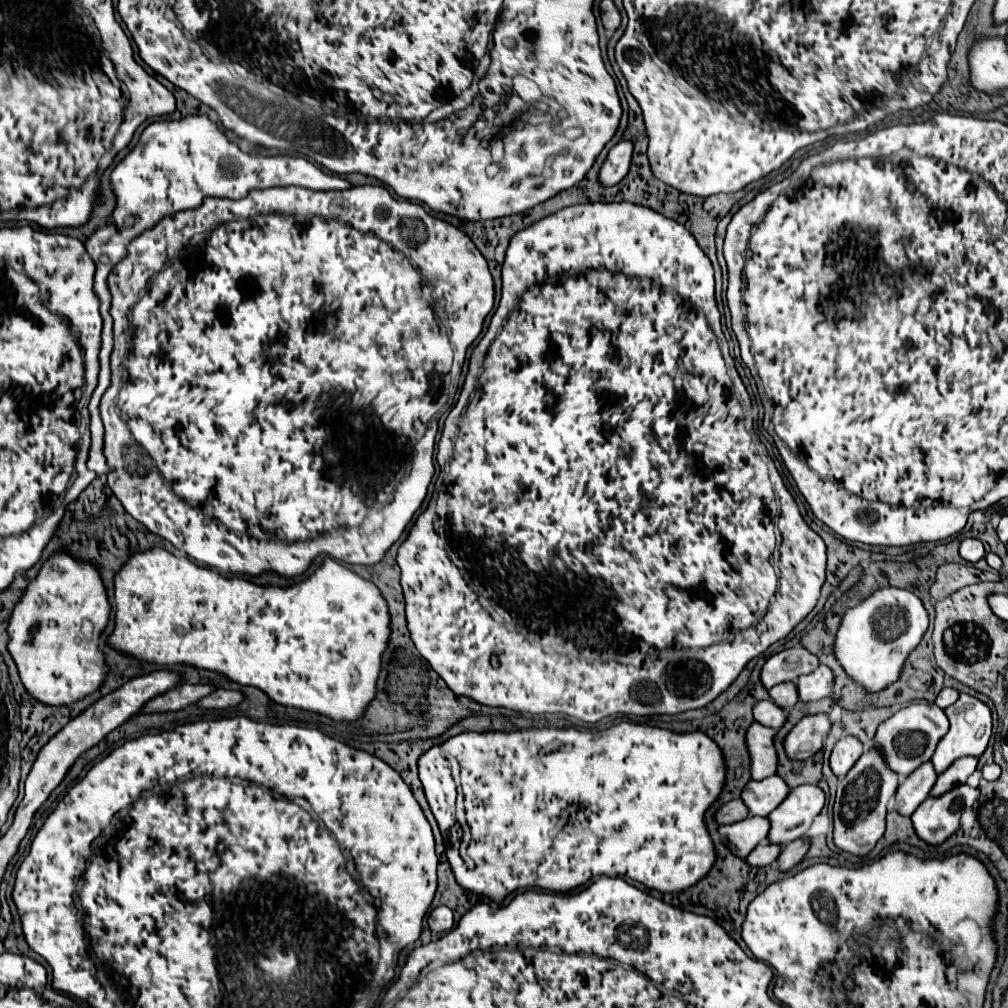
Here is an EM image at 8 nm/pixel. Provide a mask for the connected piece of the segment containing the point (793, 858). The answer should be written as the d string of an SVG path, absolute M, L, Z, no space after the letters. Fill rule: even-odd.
M794 840L794 842L786 844L780 852L780 858L776 860L778 870L788 872L806 856L806 852L808 852L808 840Z

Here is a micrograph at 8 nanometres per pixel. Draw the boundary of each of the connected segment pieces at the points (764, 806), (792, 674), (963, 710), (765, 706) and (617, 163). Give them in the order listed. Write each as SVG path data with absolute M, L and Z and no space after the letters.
M770 776L760 782L748 782L740 794L740 800L748 806L750 816L768 816L780 806L788 792L790 788L780 776Z
M794 646L794 648L786 648L778 654L774 654L770 660L766 660L766 664L762 666L760 672L760 682L762 686L766 686L768 690L776 684L782 682L794 682L798 676L802 674L810 674L818 668L818 658L808 652L802 646Z
M960 694L956 704L946 708L944 712L946 712L946 716L950 720L950 730L938 742L938 748L936 748L936 752L932 756L932 764L934 764L934 770L938 774L942 774L958 758L964 758L964 756L980 758L982 752L986 750L990 734L992 734L992 714L990 714L988 706L984 702L980 702L978 698L970 696L970 694Z
M760 700L754 706L754 720L768 728L780 728L786 722L786 712L772 700Z
M618 142L610 152L606 162L600 168L598 180L602 186L614 186L618 184L630 168L630 158L632 158L632 142Z

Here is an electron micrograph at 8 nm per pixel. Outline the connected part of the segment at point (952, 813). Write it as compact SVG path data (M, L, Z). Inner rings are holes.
M962 784L962 786L952 788L940 798L926 798L926 802L922 802L920 808L916 808L916 812L912 814L912 826L914 826L916 836L930 846L940 846L946 838L950 838L958 830L962 812L970 808L978 800L978 796L980 796L978 788L970 788L968 784Z

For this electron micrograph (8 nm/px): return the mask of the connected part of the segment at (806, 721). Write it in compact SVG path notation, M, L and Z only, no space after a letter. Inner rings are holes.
M814 714L802 718L782 740L788 760L806 760L824 746L824 736L830 730L830 718L826 714Z

